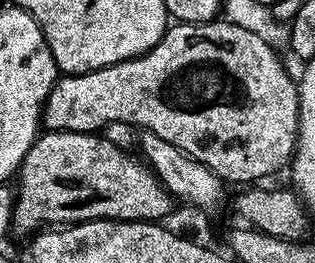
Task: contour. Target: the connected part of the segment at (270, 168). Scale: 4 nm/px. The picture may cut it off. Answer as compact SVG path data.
M218 19L204 21L194 25L184 23L170 24L165 30L163 39L155 43L155 47L142 57L133 57L130 61L120 61L114 65L108 65L102 69L96 69L90 73L74 73L72 75L58 76L53 85L49 97L45 100L43 110L43 125L46 130L58 133L59 131L75 131L76 133L97 133L104 125L138 125L138 130L159 135L159 139L167 139L179 151L183 151L189 157L194 157L199 163L211 167L215 175L219 175L226 183L232 181L249 181L245 183L257 183L260 177L269 177L277 173L281 168L288 166L293 160L293 152L297 149L297 128L299 127L299 95L297 94L298 82L285 70L283 62L277 58L277 53L257 33L244 29L241 25L232 25L229 21Z

